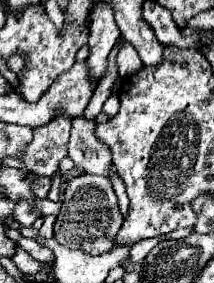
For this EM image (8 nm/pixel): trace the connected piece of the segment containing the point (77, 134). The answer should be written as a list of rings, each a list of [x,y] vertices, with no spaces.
[[[84,116],[72,118],[68,156],[74,160],[76,168],[84,174],[100,174],[110,176],[108,164],[112,162],[110,150],[104,142],[100,142],[94,134],[96,122],[86,120]]]

